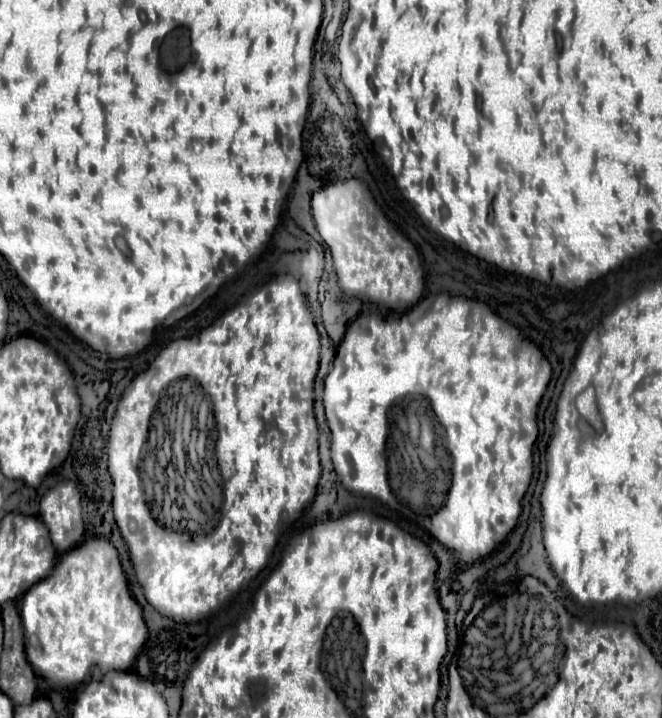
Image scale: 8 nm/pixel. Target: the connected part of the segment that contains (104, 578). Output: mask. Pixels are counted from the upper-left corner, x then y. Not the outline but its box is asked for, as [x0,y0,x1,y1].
[20,537,148,689]

